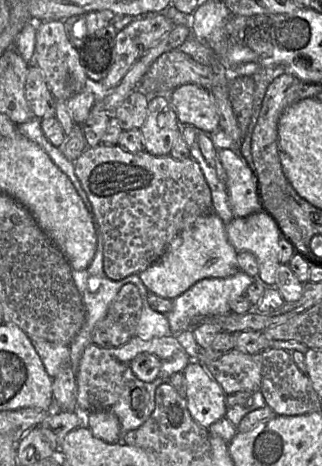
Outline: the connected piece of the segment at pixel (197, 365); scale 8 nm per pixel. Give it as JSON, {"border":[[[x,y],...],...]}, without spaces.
{"border":[[[191,361],[183,370],[183,375],[187,408],[192,418],[205,428],[225,418],[227,395],[204,365],[199,361]]]}

